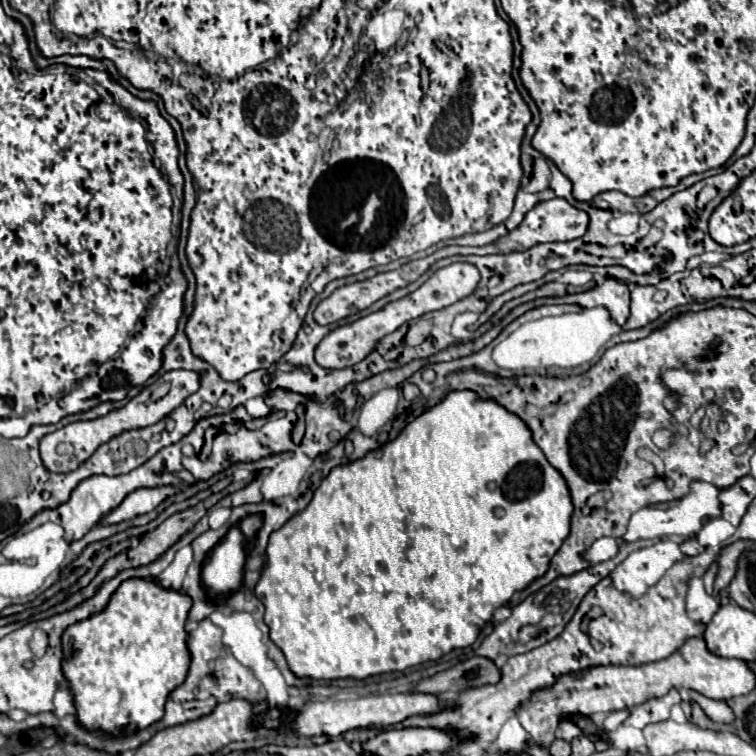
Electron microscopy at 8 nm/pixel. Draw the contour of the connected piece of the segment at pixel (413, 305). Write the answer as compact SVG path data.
M452 263L444 269L438 269L422 287L418 287L412 295L388 303L384 309L380 309L378 313L366 315L354 323L336 327L334 331L330 331L320 345L316 347L316 363L324 369L344 369L344 367L352 367L356 363L360 363L364 357L368 357L368 353L372 353L372 349L380 343L380 339L384 339L386 335L394 333L398 327L402 327L404 323L418 319L426 313L432 311L440 311L448 305L454 305L456 301L462 301L464 297L472 295L476 285L480 283L480 273L474 265L468 263Z

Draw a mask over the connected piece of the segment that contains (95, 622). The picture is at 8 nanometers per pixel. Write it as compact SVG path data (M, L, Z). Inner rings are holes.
M130 579L116 589L102 613L70 625L62 633L62 671L74 695L76 719L84 729L100 729L106 735L124 737L136 729L146 729L164 717L168 695L182 685L188 673L190 653L186 649L184 623L190 607L192 599L180 591L162 589L146 579Z

